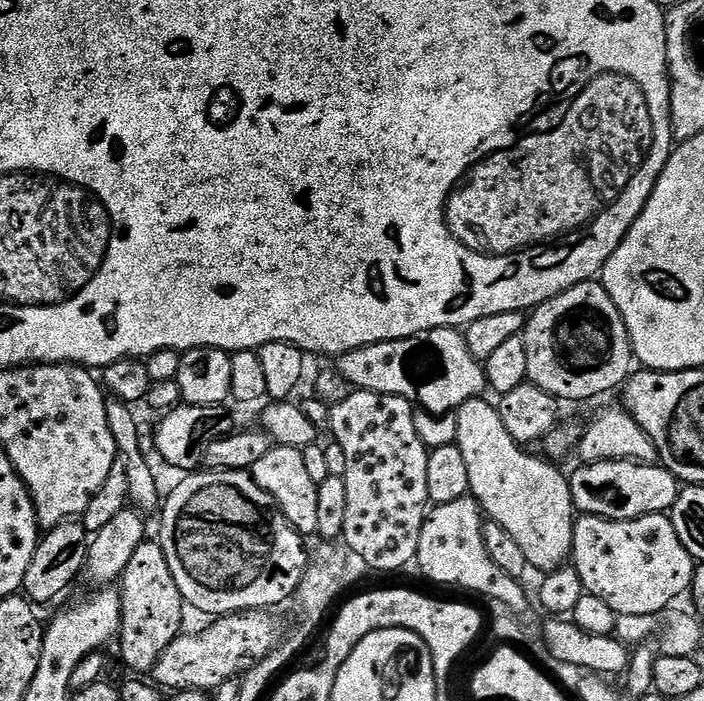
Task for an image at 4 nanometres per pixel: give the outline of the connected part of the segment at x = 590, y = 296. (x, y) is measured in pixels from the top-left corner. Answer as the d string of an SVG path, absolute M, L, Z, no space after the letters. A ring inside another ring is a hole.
M589 282L579 284L538 307L527 317L522 333L526 342L526 366L528 380L556 397L557 401L592 400L595 396L604 396L621 387L634 371L634 357L630 334L618 306L604 289L603 283Z

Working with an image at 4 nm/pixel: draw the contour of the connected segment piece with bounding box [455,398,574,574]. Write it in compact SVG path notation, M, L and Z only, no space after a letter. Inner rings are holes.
M477 398L455 411L458 418L455 444L462 450L462 458L466 458L466 470L470 470L471 495L476 497L487 519L498 522L498 526L504 527L518 541L519 548L526 554L529 569L537 568L540 574L559 572L569 563L572 555L574 509L572 491L568 485L569 477L563 476L556 469L559 467L543 455L531 456L527 447L510 438L506 426L502 426L499 407L495 403L487 404L486 401L487 399Z

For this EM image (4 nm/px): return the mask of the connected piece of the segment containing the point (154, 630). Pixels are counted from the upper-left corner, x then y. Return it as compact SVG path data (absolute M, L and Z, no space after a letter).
M145 538L138 546L138 550L134 550L133 556L130 557L130 563L126 566L124 573L120 575L118 591L122 602L122 618L118 637L120 656L124 659L125 666L132 671L129 673L151 673L158 658L162 658L162 650L166 650L166 646L170 646L170 642L174 642L174 638L181 635L183 628L180 627L184 624L184 612L186 613L186 605L178 590L178 582L174 582L174 574L170 574L166 554L159 542L152 538Z

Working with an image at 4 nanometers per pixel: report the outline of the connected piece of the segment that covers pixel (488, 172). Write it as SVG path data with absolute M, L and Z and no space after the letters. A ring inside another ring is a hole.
M616 68L592 72L588 80L568 84L564 92L540 96L520 120L512 120L508 132L512 132L512 140L504 148L492 148L492 152L476 156L444 188L444 200L440 200L444 232L464 252L472 252L480 260L516 260L516 256L528 256L528 252L556 252L572 236L592 232L596 220L608 216L620 204L620 196L632 188L632 180L640 176L640 168L648 164L652 144L656 144L656 124L652 124L652 104L648 104L644 84L636 76L628 76L628 72L616 72Z

